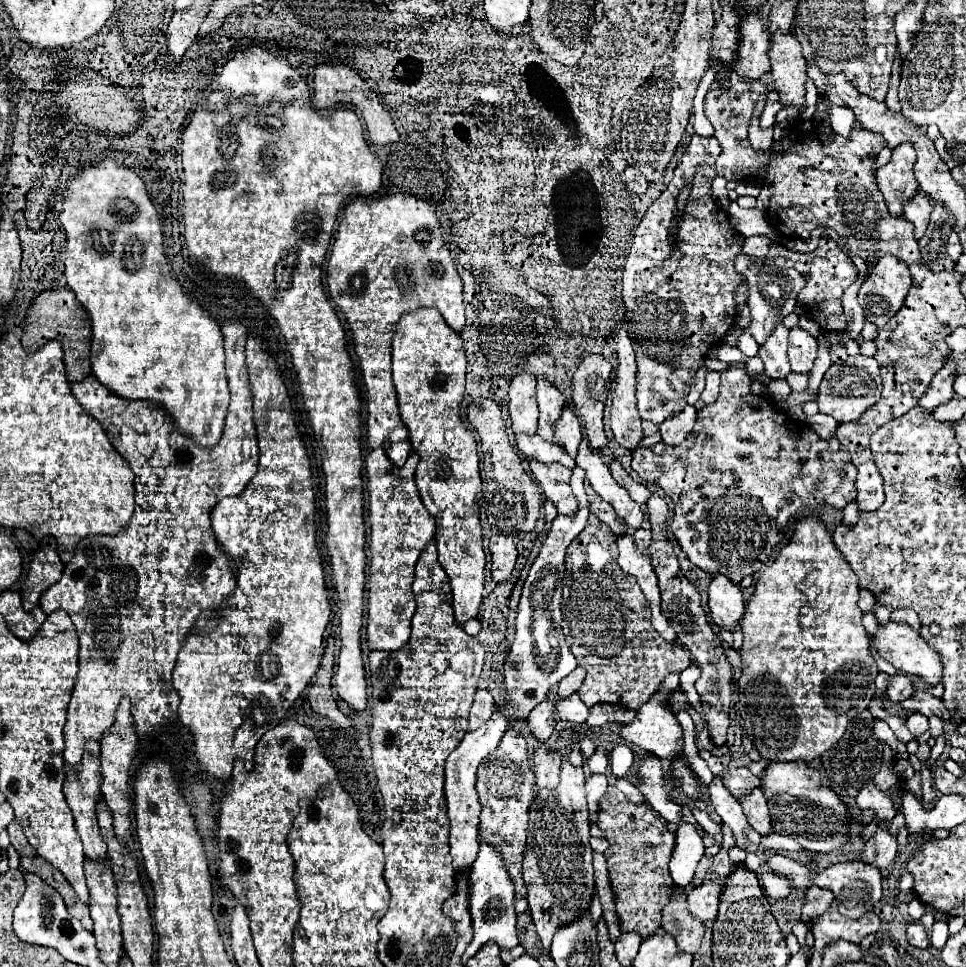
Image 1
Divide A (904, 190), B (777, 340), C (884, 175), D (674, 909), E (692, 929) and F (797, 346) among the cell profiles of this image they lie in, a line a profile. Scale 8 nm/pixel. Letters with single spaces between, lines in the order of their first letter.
A C
B
D E
F

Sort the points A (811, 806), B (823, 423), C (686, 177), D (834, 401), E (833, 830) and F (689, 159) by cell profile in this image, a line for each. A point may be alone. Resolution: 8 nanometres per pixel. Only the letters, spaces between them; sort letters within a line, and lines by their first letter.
A E
B
C F
D

